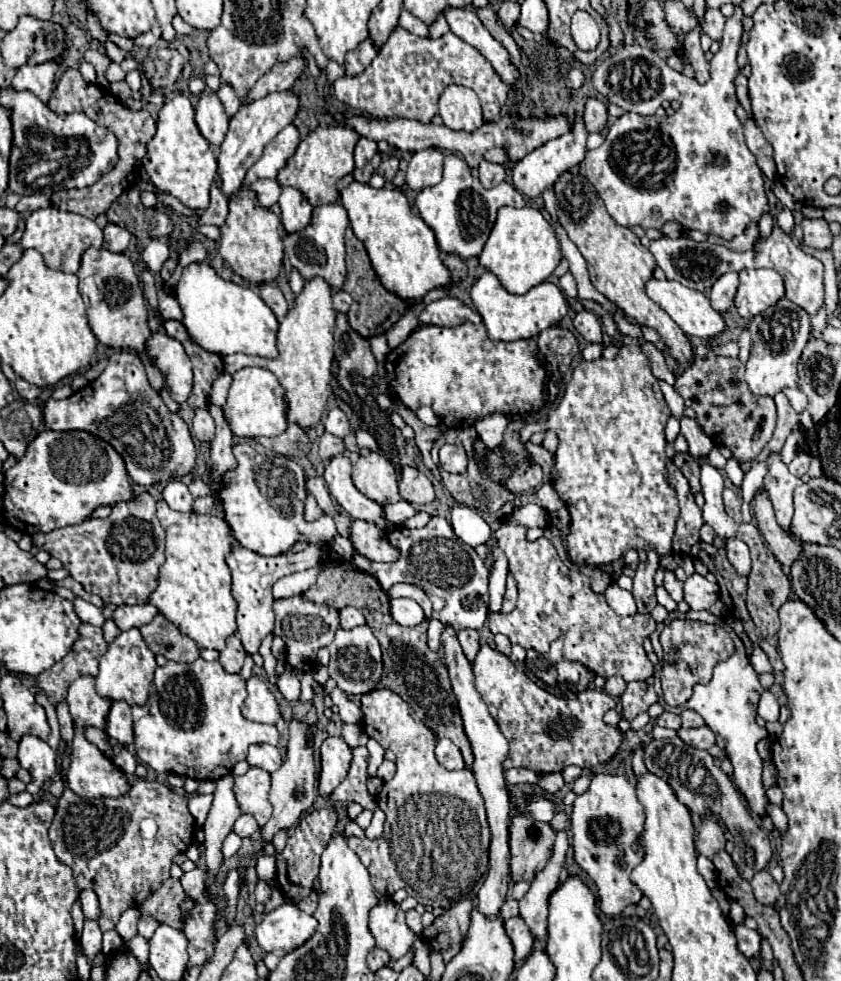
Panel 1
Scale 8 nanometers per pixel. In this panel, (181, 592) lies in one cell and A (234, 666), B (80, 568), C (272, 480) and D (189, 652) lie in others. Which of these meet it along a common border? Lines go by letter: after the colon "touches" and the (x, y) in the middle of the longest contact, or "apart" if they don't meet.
A: touches (224, 642)
B: touches (164, 551)
C: touches (229, 528)
D: touches (179, 630)

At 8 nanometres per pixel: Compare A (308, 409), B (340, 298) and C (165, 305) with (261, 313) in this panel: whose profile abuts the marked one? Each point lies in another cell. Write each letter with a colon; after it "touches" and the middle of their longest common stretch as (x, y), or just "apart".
A: touches (259, 355)
B: apart
C: touches (179, 304)

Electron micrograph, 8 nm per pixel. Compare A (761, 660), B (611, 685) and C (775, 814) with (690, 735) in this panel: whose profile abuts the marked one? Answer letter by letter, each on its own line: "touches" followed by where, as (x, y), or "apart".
A: apart
B: apart
C: apart

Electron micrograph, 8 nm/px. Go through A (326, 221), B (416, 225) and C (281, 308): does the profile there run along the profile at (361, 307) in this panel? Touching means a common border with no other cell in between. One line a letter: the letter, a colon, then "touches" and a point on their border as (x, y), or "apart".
A: touches (345, 257)
B: touches (374, 270)
C: apart

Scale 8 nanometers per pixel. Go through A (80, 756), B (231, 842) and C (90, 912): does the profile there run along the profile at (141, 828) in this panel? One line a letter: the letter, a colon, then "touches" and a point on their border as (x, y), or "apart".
A: touches (82, 796)
B: apart
C: touches (96, 899)

